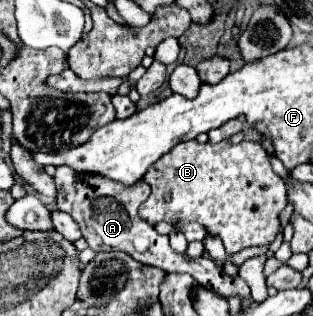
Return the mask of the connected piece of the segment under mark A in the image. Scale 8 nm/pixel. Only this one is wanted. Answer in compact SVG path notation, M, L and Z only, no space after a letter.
M58 167L56 175L56 195L58 195L58 209L70 213L72 219L80 225L84 239L94 251L126 251L132 259L162 269L164 273L190 273L202 287L222 295L232 297L240 295L242 299L250 297L250 289L244 279L228 277L220 267L214 265L212 259L190 259L186 253L174 253L170 249L168 237L156 233L156 229L138 215L138 207L148 199L150 187L146 181L138 181L132 187L124 187L122 183L114 183L102 175L88 175L78 177L72 183L72 171L68 167Z

